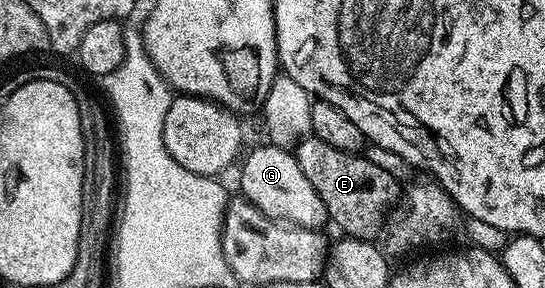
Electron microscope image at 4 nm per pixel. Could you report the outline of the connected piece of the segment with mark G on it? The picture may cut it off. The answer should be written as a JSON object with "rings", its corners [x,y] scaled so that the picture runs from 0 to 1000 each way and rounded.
{"rings":[[[486,493],[481,514],[472,514],[450,556],[442,583],[442,667],[440,677],[461,698],[483,743],[490,743],[495,764],[505,764],[541,792],[572,792],[576,799],[594,795],[604,764],[600,729],[593,715],[593,688],[578,674],[578,646],[563,632],[556,590],[549,590],[549,563],[543,538],[527,517],[508,514],[506,503]]]}

